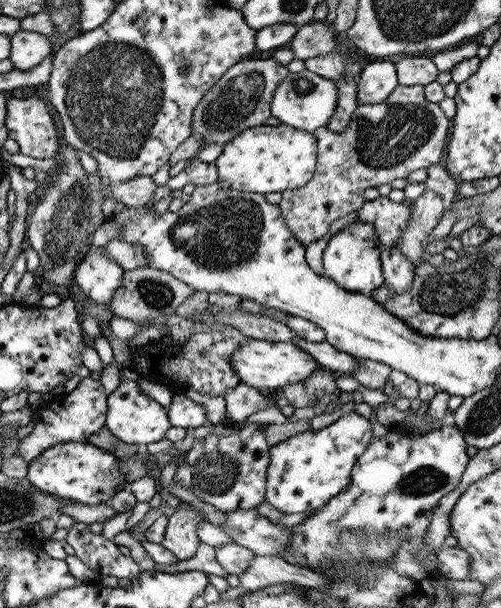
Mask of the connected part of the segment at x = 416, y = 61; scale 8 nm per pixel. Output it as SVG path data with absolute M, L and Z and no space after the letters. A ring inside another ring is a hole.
M419 56L396 58L394 66L399 85L424 86L439 73L430 58Z

